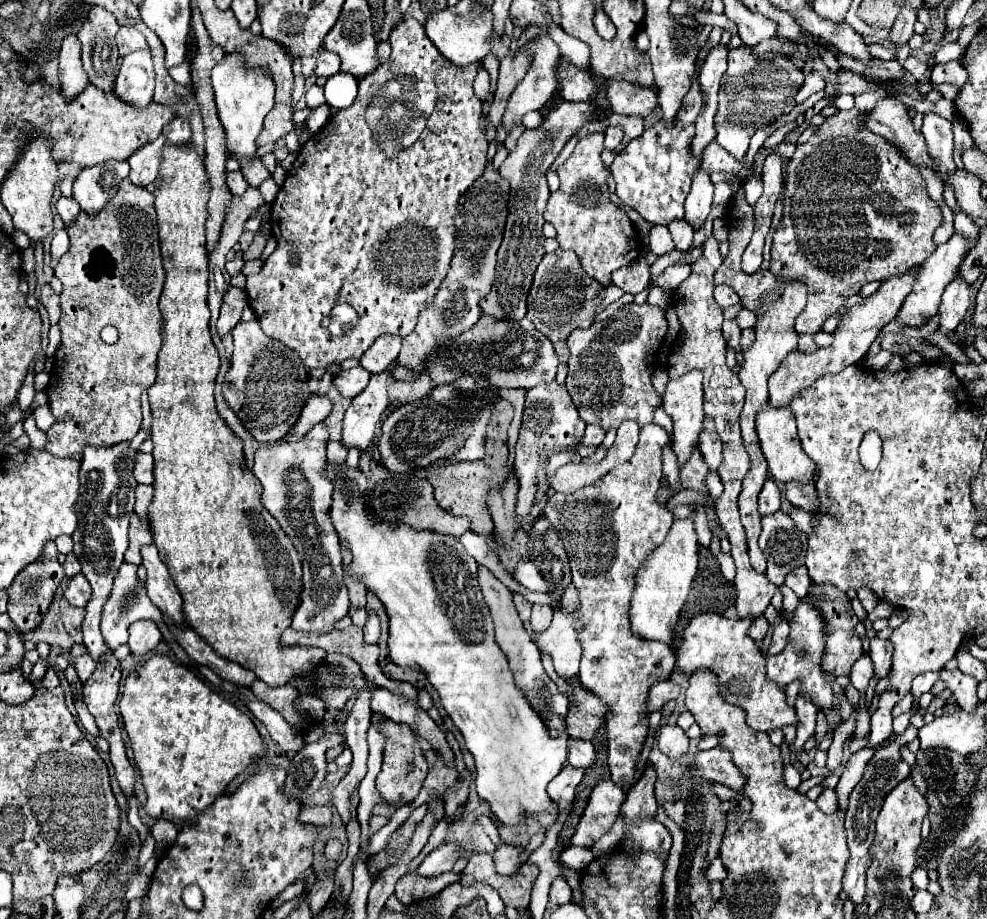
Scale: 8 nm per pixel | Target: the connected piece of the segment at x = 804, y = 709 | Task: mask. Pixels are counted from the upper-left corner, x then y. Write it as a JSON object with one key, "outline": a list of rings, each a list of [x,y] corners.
{"outline":[[[797,698],[795,700],[795,710],[797,710],[799,726],[797,726],[795,744],[789,748],[791,750],[791,762],[797,762],[797,752],[803,750],[803,744],[813,736],[815,718],[817,718],[817,706],[813,706],[813,702],[809,702],[807,698]]]}

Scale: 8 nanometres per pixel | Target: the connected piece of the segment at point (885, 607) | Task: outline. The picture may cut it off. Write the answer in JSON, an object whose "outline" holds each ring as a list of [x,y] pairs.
{"outline":[[[882,600],[872,612],[867,614],[867,619],[871,622],[883,618],[887,619],[890,617],[893,611],[894,607],[891,604]]]}

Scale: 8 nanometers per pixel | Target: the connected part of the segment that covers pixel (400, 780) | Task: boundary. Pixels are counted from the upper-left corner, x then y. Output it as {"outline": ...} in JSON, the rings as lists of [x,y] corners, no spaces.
{"outline":[[[373,714],[371,716],[373,724],[381,726],[381,732],[385,736],[385,746],[383,746],[383,768],[377,776],[377,790],[383,794],[383,798],[391,804],[391,806],[401,806],[401,804],[409,804],[415,800],[415,796],[419,794],[423,780],[429,772],[427,768],[427,760],[421,752],[421,746],[417,744],[417,738],[413,734],[409,726],[403,724],[395,724],[389,718],[385,718],[383,714]]]}

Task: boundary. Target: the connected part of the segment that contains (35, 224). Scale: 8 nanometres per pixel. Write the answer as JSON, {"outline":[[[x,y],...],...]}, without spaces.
{"outline":[[[33,138],[21,152],[15,168],[9,172],[1,186],[1,202],[13,218],[15,230],[21,230],[29,236],[31,244],[41,242],[49,232],[53,232],[53,212],[51,198],[57,184],[57,162],[51,158],[51,140],[49,138]]]}

